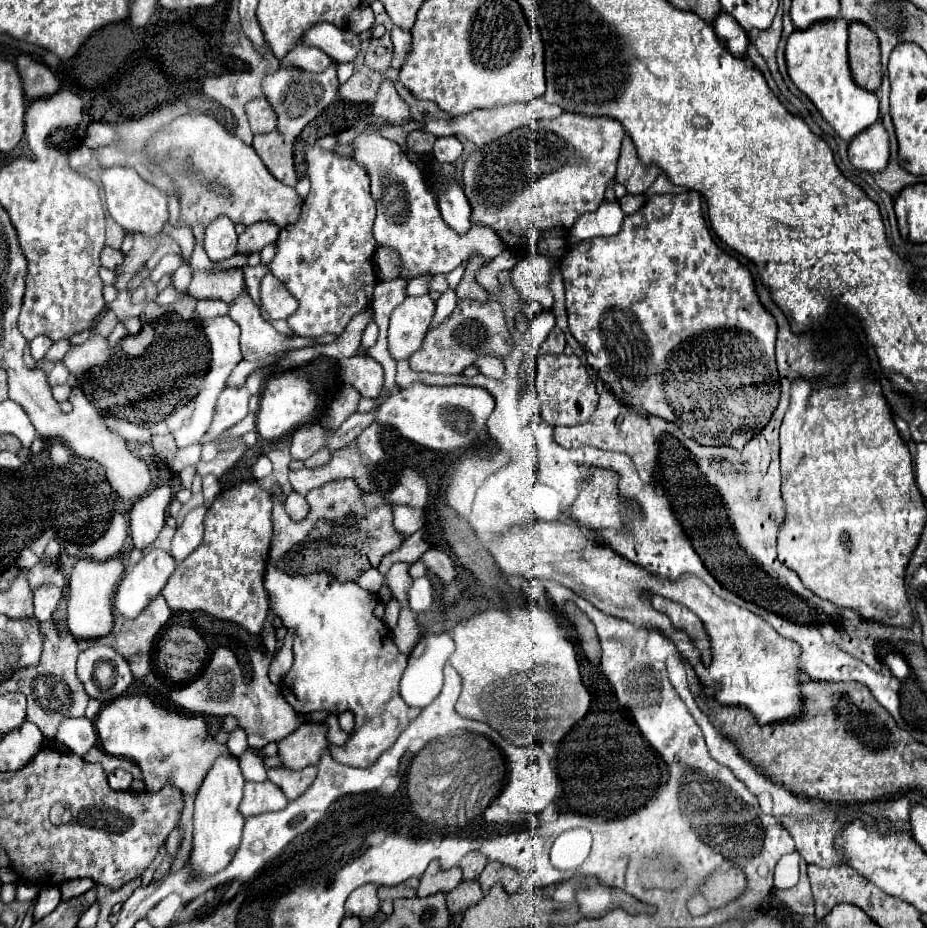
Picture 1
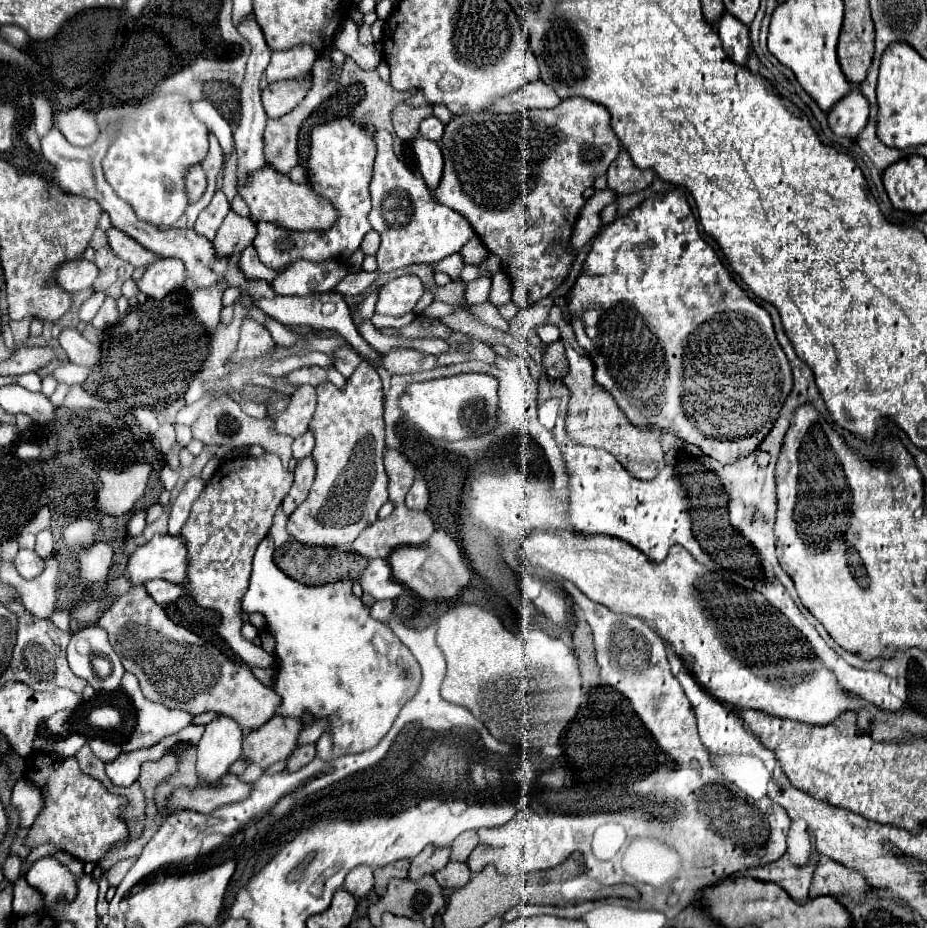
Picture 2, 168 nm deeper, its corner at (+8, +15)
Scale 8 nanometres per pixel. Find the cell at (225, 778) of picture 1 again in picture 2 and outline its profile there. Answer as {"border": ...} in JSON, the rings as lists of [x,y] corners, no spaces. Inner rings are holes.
{"border":[[[219,715],[205,725],[197,747],[199,783],[215,783],[227,773],[229,765],[241,757],[243,737],[241,725],[227,715]]]}

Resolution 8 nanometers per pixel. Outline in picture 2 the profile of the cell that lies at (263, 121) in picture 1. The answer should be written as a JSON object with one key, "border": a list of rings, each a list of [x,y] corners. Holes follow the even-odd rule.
{"border":[[[283,79],[267,85],[261,93],[267,117],[273,117],[273,119],[283,117],[295,105],[299,105],[299,101],[303,101],[309,89],[311,89],[311,83],[305,79]]]}

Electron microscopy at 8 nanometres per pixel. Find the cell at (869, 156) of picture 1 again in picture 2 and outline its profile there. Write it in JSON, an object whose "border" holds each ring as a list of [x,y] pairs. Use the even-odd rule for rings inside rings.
{"border":[[[855,87],[839,105],[833,105],[831,111],[827,111],[827,123],[835,135],[843,137],[857,137],[857,133],[863,131],[869,117],[869,103],[861,95],[861,91]]]}

